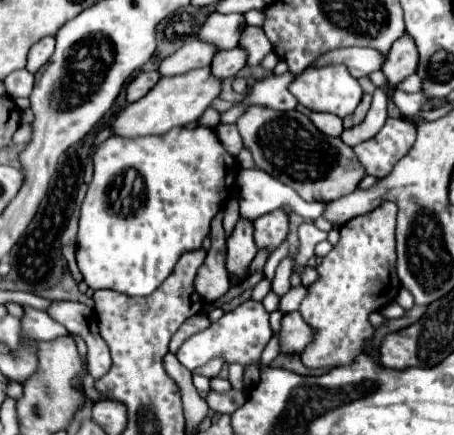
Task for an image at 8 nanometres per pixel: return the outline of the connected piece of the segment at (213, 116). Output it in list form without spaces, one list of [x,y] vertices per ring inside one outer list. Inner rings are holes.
[[[209,107],[204,112],[202,117],[200,117],[198,122],[201,126],[213,128],[219,124],[219,120],[220,120],[220,113],[217,110],[215,110],[214,108]]]

